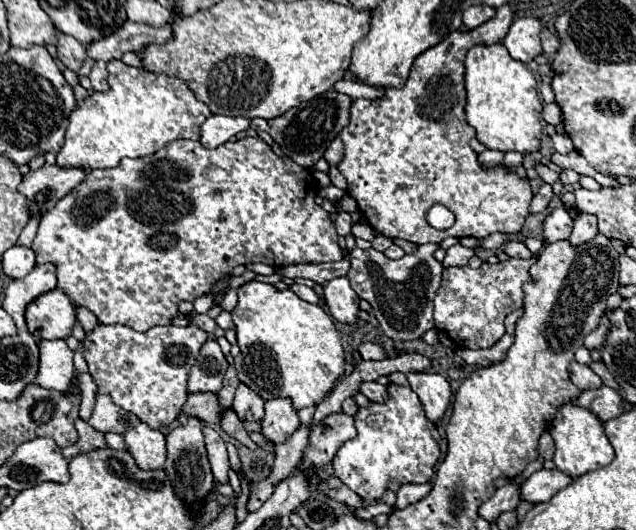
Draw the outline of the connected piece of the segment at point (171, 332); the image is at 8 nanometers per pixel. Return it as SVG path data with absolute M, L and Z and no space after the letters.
M99 324L87 334L83 346L99 394L111 396L117 406L139 416L139 420L149 428L161 430L175 422L181 404L185 404L187 376L205 342L207 334L197 326L179 328L167 324L155 326L147 332L135 332L121 324Z

